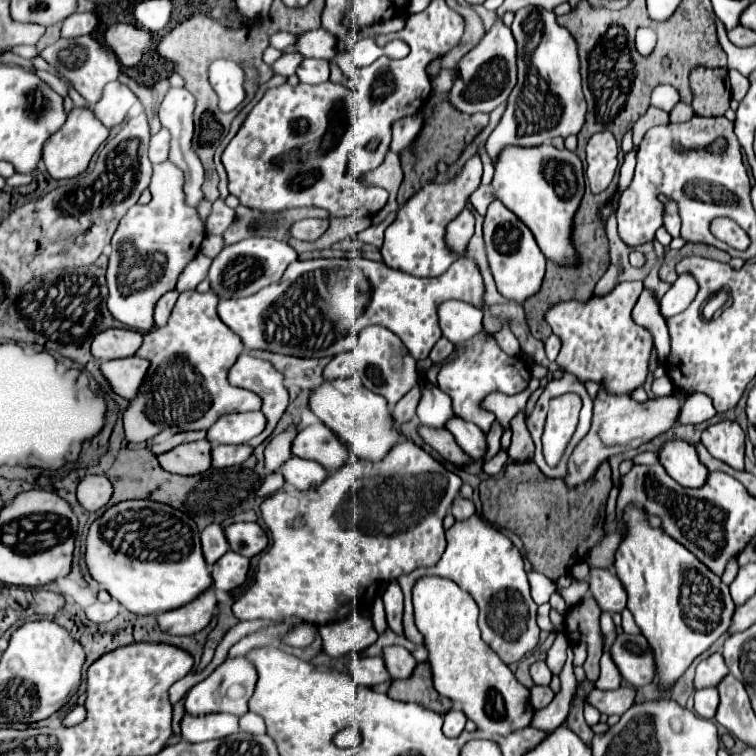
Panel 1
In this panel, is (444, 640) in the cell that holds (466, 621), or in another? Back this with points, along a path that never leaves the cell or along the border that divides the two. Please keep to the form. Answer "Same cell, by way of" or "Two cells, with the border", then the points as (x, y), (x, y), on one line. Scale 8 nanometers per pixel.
Same cell, by way of (458, 635)

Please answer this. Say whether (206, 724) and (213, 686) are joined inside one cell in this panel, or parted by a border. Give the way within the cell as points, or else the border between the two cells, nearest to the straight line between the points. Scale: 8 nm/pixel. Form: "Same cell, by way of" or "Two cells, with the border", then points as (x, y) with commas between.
Two cells, with the border (185, 714), (200, 716), (216, 713), (231, 713), (232, 715), (238, 716), (239, 718)

